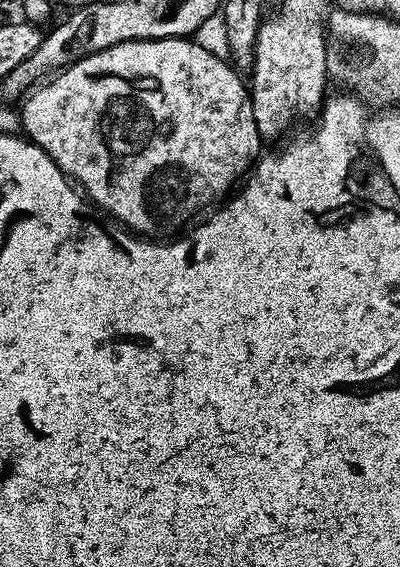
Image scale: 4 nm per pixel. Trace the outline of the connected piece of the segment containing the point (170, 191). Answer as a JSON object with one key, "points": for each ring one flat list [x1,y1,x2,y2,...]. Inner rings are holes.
{"points":[[164,37,154,41,124,41,113,45,110,49,79,59,74,65,60,70,52,79,38,84,24,98,25,106,20,106,19,109,24,136,34,141,43,151,47,151,47,155,51,155,51,159,65,172,66,177,72,179,84,190,92,204,98,209,104,209,110,217,121,222,126,229,142,237,157,239,162,235,176,234,178,232,176,229,184,221,192,222,194,220,192,217,200,209,208,210,214,203,220,202,238,184,239,179,250,172,251,166,262,152,263,138,255,123,253,98,246,82,245,85,241,82,242,74,224,56,223,58,216,57,211,50,204,49,195,42,196,40,188,37]]}

